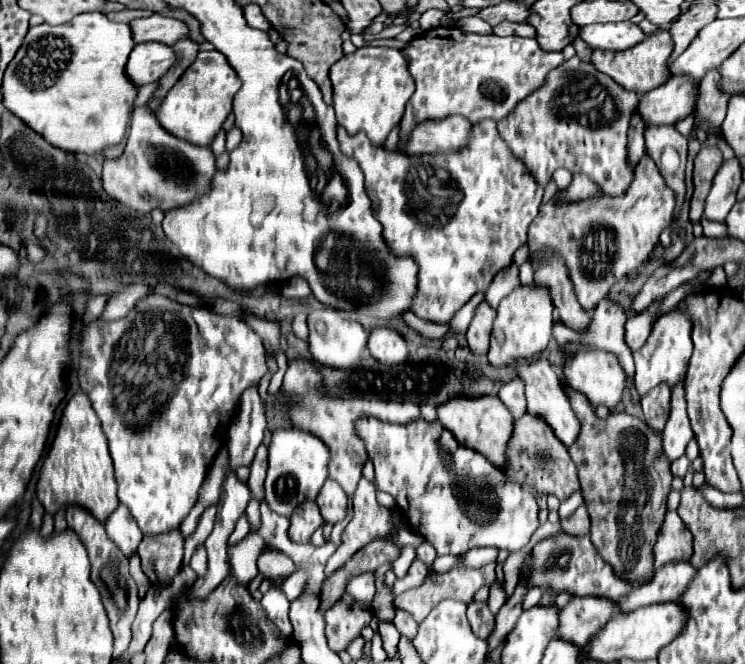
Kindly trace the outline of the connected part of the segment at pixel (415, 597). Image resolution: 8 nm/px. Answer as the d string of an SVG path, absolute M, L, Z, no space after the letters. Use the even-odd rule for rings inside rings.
M487 564L485 568L479 568L479 570L473 570L473 568L467 568L467 566L455 566L449 572L433 574L433 578L427 578L419 588L413 588L413 590L399 594L395 598L395 606L399 610L409 612L415 618L415 622L423 622L427 618L427 614L433 610L433 606L437 606L437 602L451 598L451 600L459 600L459 602L469 604L473 600L475 592L483 584L493 584L493 582L495 582L495 564Z

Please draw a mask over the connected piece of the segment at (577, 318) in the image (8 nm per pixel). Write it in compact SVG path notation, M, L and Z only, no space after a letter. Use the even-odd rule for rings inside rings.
M557 256L549 258L541 268L535 270L535 282L541 286L549 286L553 306L559 312L559 320L567 328L575 332L585 332L589 328L591 316L579 306L573 294L573 284L569 280L567 268Z

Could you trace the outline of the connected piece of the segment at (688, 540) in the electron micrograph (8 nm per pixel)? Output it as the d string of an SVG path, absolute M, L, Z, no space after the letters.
M667 512L665 522L659 530L659 540L655 544L655 568L667 562L689 560L693 554L693 536L681 522L677 512Z

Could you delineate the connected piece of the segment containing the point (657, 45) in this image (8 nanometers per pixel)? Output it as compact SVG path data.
M657 30L653 34L649 34L641 44L629 48L629 50L593 50L593 66L597 66L597 70L601 70L603 74L609 74L617 84L621 84L625 90L633 90L639 96L647 94L649 90L665 84L665 80L669 78L669 70L667 70L667 58L673 52L673 44L671 44L671 34L667 30Z

